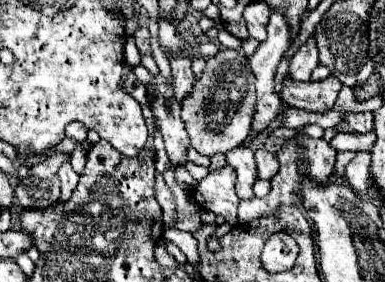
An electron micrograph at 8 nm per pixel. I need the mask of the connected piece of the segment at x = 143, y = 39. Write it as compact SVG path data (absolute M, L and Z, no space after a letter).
M140 27L134 33L134 39L136 39L136 45L140 49L140 55L152 55L152 37L150 37L150 31L146 27Z

